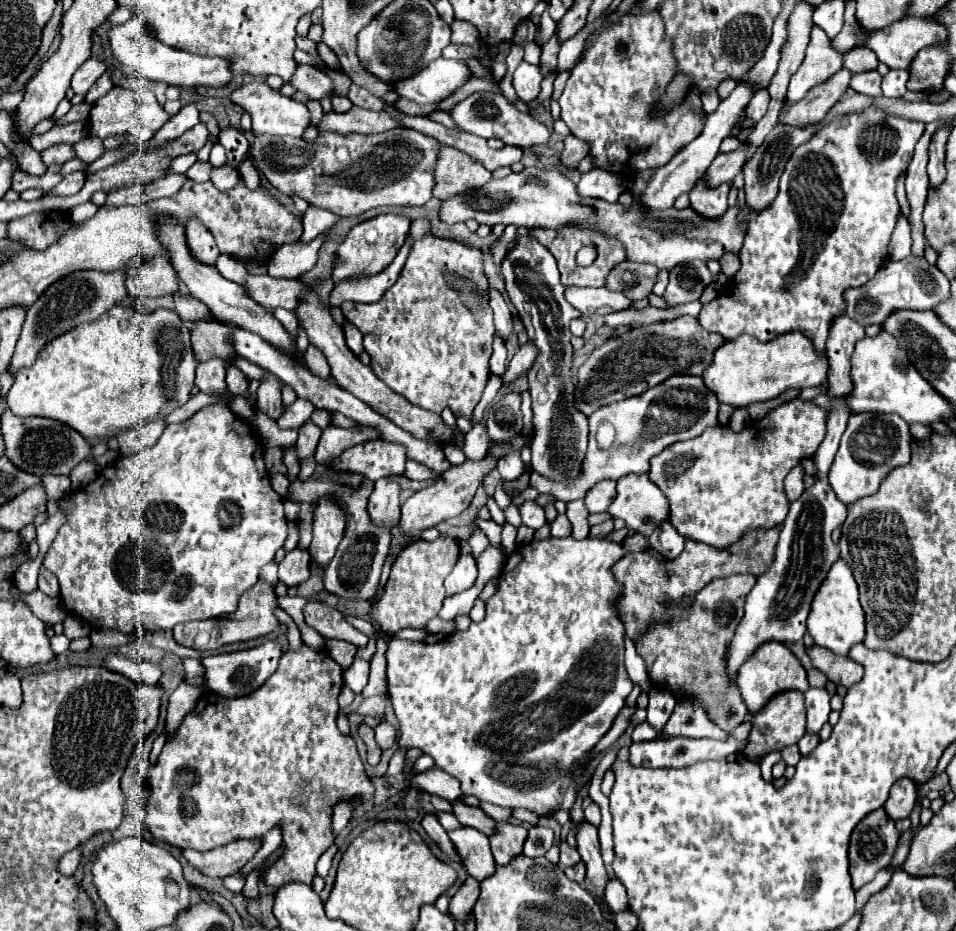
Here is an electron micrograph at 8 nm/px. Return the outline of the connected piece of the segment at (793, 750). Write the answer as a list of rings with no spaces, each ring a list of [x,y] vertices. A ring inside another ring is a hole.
[[[787,746],[781,750],[781,760],[787,764],[787,766],[795,766],[799,762],[801,754],[797,746]]]

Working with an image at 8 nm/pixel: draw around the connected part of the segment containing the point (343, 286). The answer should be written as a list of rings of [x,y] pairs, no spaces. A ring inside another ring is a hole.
[[[405,242],[397,254],[397,258],[379,274],[371,276],[371,278],[347,278],[341,280],[339,284],[335,284],[335,288],[331,290],[329,296],[329,306],[341,306],[341,302],[347,300],[355,300],[355,302],[377,302],[385,290],[399,278],[399,272],[407,260],[407,250],[409,250],[409,242]]]

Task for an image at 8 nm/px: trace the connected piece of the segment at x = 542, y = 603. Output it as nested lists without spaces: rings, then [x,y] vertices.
[[[545,538],[533,540],[527,546],[517,546],[505,560],[505,566],[499,574],[499,590],[493,598],[487,600],[487,616],[479,624],[471,624],[465,632],[453,632],[445,636],[441,642],[429,646],[411,640],[391,640],[387,648],[387,682],[389,682],[389,696],[393,702],[393,710],[399,718],[399,748],[421,748],[425,754],[433,756],[439,770],[455,776],[461,782],[463,794],[477,796],[479,800],[507,806],[507,808],[527,808],[537,816],[551,818],[557,810],[569,810],[579,790],[583,788],[579,774],[583,774],[587,764],[587,756],[597,746],[597,742],[607,734],[615,716],[625,706],[625,698],[629,696],[633,682],[627,676],[623,666],[623,652],[625,652],[625,628],[617,612],[617,602],[623,594],[621,584],[615,580],[613,566],[625,556],[627,552],[621,544],[601,538]]]

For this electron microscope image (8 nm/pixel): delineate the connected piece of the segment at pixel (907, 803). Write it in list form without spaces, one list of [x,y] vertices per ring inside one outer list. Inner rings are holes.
[[[901,778],[893,784],[891,792],[889,792],[889,798],[887,802],[883,804],[883,810],[887,812],[887,816],[897,822],[897,820],[903,820],[903,818],[909,818],[913,806],[915,806],[915,800],[917,800],[917,790],[915,790],[915,784],[907,778]]]

